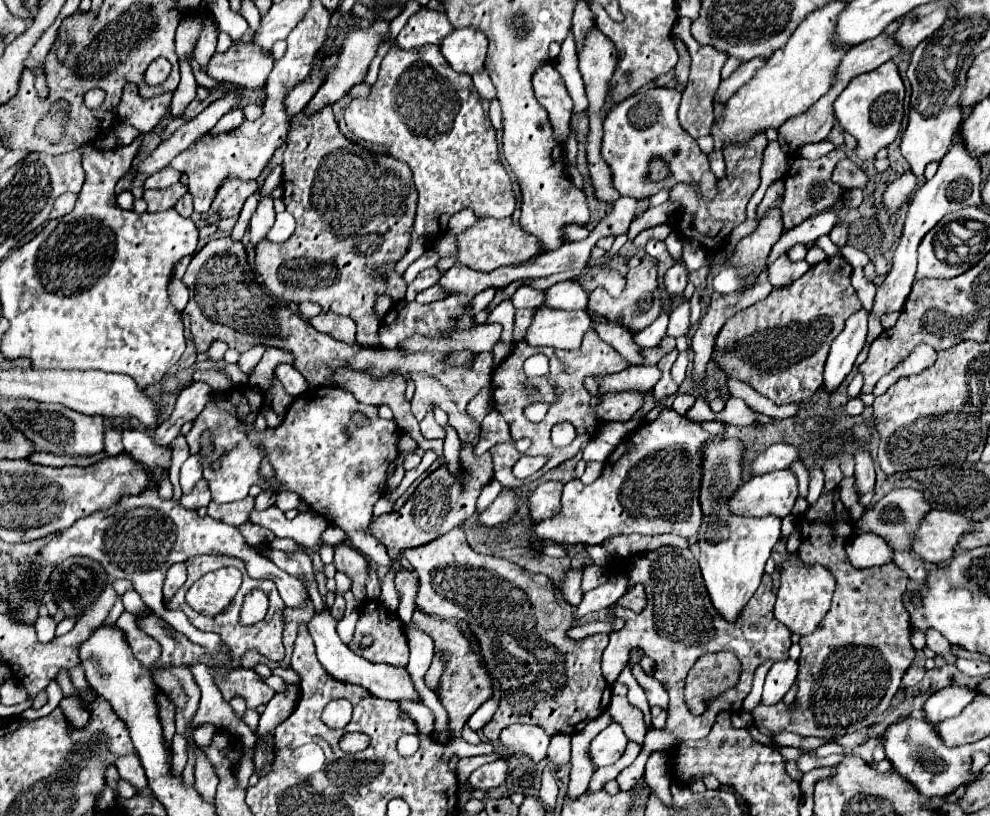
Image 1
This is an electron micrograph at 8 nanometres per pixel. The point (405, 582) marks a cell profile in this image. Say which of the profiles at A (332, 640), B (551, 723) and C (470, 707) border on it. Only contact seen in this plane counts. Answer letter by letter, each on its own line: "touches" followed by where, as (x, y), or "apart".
A: apart
B: touches (418, 585)
C: touches (411, 616)

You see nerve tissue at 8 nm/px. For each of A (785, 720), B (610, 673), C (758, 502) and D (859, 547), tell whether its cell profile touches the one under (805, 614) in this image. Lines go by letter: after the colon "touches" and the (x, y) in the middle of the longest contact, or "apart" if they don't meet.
A: touches (832, 593)
B: touches (777, 618)
C: apart
D: apart

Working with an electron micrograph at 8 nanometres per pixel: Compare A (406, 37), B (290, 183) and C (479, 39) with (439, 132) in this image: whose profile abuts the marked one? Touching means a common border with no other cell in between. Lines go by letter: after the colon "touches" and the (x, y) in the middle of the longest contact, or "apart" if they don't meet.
A: touches (415, 47)
B: touches (414, 186)
C: touches (450, 65)

